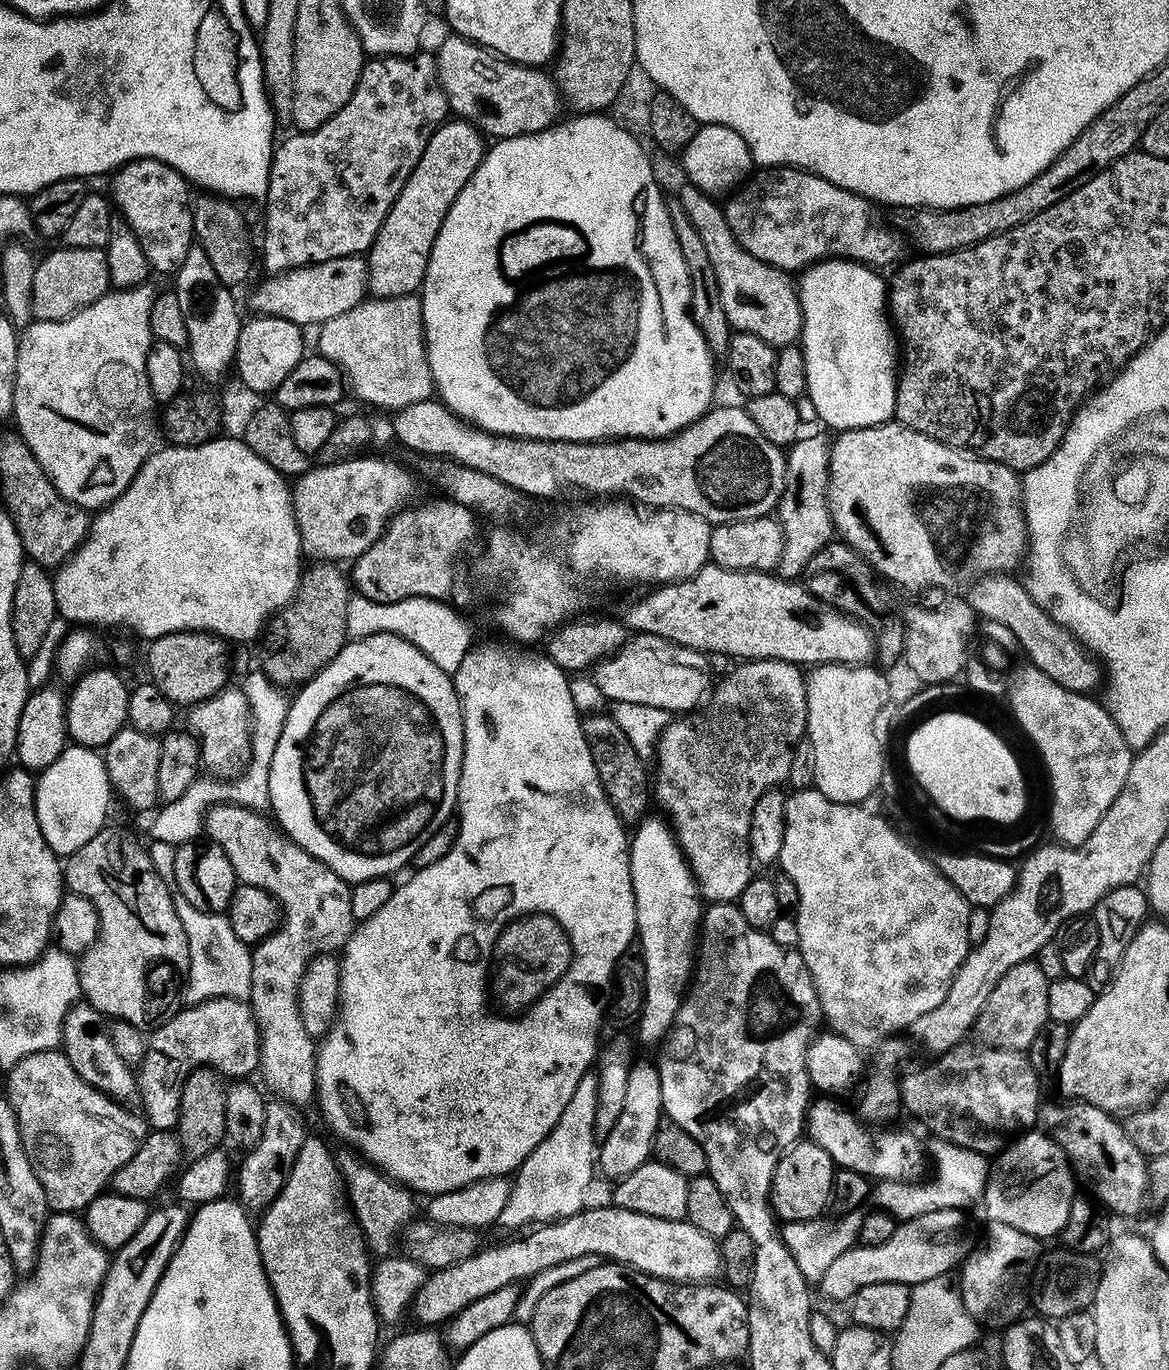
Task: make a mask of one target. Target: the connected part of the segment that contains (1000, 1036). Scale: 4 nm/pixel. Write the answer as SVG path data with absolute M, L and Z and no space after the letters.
M1033 959L1012 966L999 979L997 986L991 991L982 1014L974 1025L975 1039L989 1048L1029 1051L1039 1032L1049 1022L1047 1009L1047 991L1049 981L1042 968Z

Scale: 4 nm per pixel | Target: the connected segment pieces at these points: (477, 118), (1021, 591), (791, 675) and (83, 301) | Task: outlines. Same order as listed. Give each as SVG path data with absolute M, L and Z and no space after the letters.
M448 34L434 55L449 109L489 137L509 140L511 136L541 132L557 123L562 97L555 79L549 73L547 76L543 67L515 64L489 48L455 34Z
M996 573L986 576L980 582L981 592L976 592L970 597L970 603L981 617L988 616L989 620L1006 628L1022 646L1026 652L1027 661L1042 670L1043 674L1055 680L1058 685L1069 689L1071 692L1091 693L1092 688L1097 684L1099 678L1101 681L1102 672L1095 659L1089 656L1083 643L1075 637L1068 629L1054 623L1045 612L1036 605L1028 590L1023 583L1012 581L1013 577L1007 573Z
M745 660L737 663L737 668L729 676L720 680L720 685L713 687L710 692L710 699L699 710L691 714L681 715L674 718L661 731L656 740L654 764L654 800L660 803L663 815L675 833L676 841L687 860L689 870L696 880L699 895L708 902L736 902L739 901L742 890L754 879L754 861L748 848L750 838L751 811L754 804L762 794L772 789L779 789L785 783L790 774L790 762L794 762L796 749L801 747L806 736L808 726L808 682L801 665L791 664L785 660Z
M59 246L49 256L39 257L33 278L32 315L36 320L64 320L87 304L92 304L110 291L110 272L103 248L69 248Z

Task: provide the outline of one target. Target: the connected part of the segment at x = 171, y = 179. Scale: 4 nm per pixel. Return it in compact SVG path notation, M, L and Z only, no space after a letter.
M132 160L111 173L110 180L111 203L140 239L142 254L146 254L149 269L153 273L175 274L180 269L182 258L186 258L186 250L194 246L190 196L188 200L189 181L157 160Z

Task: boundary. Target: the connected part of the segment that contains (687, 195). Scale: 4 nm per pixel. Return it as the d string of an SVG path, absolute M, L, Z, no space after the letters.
M681 184L678 199L686 214L690 214L690 222L694 222L702 243L706 245L714 274L718 274L718 294L722 298L722 310L726 310L728 325L738 332L758 334L762 342L777 350L797 343L804 328L804 311L793 277L747 252L734 238L723 207L713 197L692 184Z

